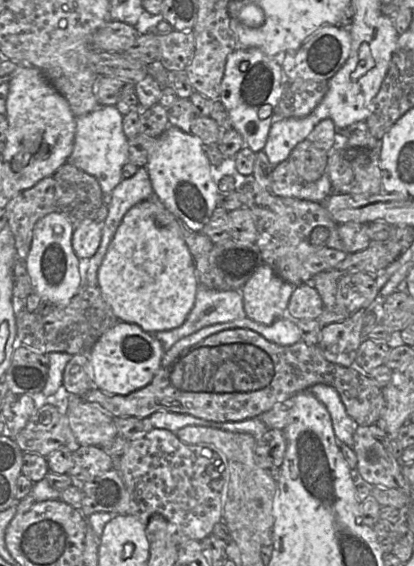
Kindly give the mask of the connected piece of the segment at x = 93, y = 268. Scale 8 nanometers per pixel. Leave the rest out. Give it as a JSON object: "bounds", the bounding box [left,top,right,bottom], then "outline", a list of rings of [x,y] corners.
{"bounds":[85,167,154,286],"outline":[[[146,167],[139,168],[132,177],[122,179],[113,190],[100,245],[97,252],[89,260],[85,285],[98,286],[99,267],[124,215],[132,207],[149,199],[152,195],[154,195],[153,189]]]}

